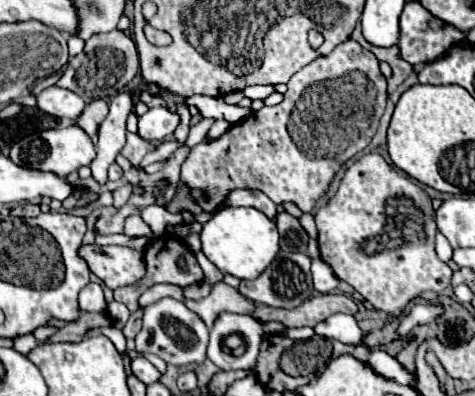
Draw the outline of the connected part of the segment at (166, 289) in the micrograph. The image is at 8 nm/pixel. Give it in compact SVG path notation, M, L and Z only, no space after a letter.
M157 284L148 288L139 299L140 307L147 307L163 297L184 301L183 288L172 284Z

